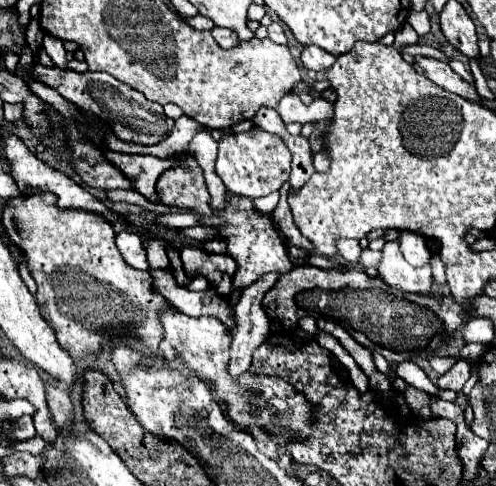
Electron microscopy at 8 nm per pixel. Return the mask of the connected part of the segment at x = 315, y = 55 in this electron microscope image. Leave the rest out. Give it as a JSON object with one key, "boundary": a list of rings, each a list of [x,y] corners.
{"boundary":[[[315,45],[305,47],[301,53],[301,65],[309,71],[311,69],[313,71],[327,71],[333,63],[335,63],[335,57],[327,51],[323,51],[321,47],[315,47]]]}

